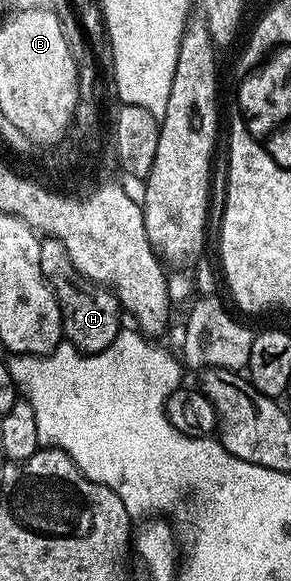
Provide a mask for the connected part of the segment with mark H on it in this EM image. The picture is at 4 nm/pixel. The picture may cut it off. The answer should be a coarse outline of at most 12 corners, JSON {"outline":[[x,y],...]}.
{"outline":[[58,239],[40,243],[62,333],[95,355],[119,333],[117,295],[72,265]]}

